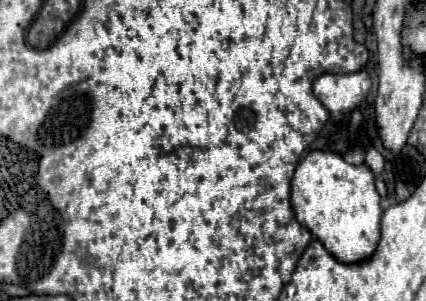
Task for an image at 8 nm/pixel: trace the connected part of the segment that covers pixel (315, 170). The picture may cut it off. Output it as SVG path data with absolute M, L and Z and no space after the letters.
M312 150L298 162L290 186L290 204L296 220L322 240L330 254L342 262L360 262L372 256L380 240L382 208L374 174L366 164L348 164L332 150Z

